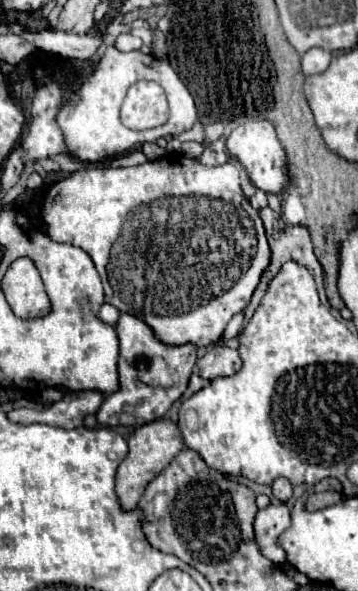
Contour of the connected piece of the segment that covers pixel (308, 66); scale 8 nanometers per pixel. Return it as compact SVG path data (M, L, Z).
M319 47L309 49L309 51L303 53L303 57L301 57L303 73L305 73L305 75L319 75L319 73L323 73L323 71L329 67L331 57L333 57L333 55L331 55L329 51L323 51L323 49L319 49Z

